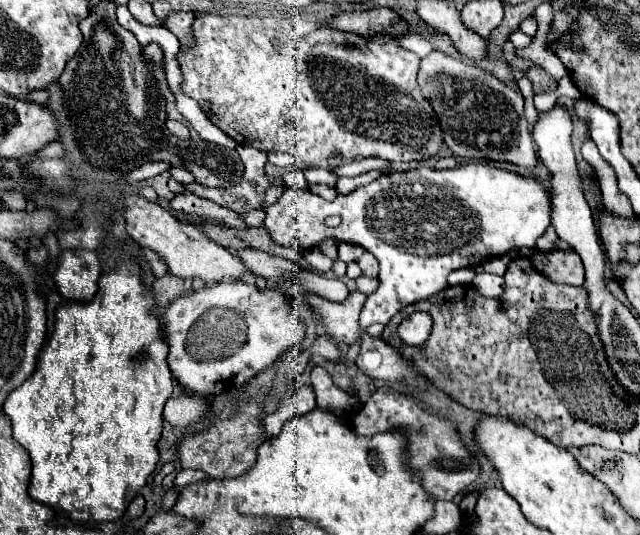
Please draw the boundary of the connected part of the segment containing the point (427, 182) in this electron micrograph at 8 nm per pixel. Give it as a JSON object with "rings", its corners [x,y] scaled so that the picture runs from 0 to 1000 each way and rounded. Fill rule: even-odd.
{"rings":[[[728,307],[709,318],[675,318],[650,314],[644,321],[609,321],[597,325],[591,336],[556,351],[553,359],[534,366],[528,363],[522,378],[488,363],[484,355],[450,351],[434,378],[416,389],[416,426],[425,449],[444,452],[456,449],[475,467],[500,460],[506,445],[522,445],[528,452],[547,452],[572,464],[594,490],[591,542],[581,546],[566,576],[563,617],[572,617],[584,602],[606,609],[616,587],[628,576],[672,557],[700,535],[700,512],[719,501],[747,497],[766,479],[784,479],[794,467],[834,464],[838,449],[863,422],[863,363],[844,333],[816,329],[797,318],[772,314],[763,307]],[[513,404],[531,404],[534,415],[525,426],[509,422]]]}

